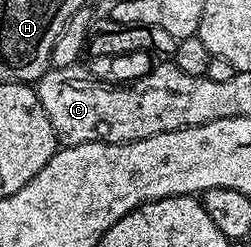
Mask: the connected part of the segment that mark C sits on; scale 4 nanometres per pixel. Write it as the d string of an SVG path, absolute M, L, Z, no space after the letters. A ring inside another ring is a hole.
M162 61L154 75L147 79L138 79L135 83L110 89L108 84L101 83L88 68L82 66L51 66L36 83L40 105L52 125L55 140L62 147L85 143L131 143L137 139L168 133L170 123L154 123L154 115L166 107L166 103L158 103L158 99L166 99L166 95L170 95L170 87L174 87L174 95L182 95L182 99L190 95L190 103L194 103L190 111L198 115L198 95L202 95L205 75L194 77L194 83L186 83L186 79L192 77L182 73L182 87L178 87L178 83L174 83L174 75L178 75L180 69L173 62ZM190 87L198 87L198 91L190 91Z

